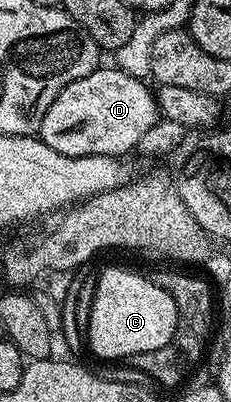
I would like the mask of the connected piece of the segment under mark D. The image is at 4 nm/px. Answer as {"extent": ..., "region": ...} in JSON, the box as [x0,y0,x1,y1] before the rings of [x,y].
{"extent":[38,66,158,156],"region":[[[98,66],[86,78],[70,82],[50,102],[50,110],[40,123],[38,139],[46,142],[50,150],[67,156],[114,156],[132,152],[138,138],[150,130],[158,119],[158,109],[153,89],[144,85],[139,76],[126,74],[115,66]]]}

